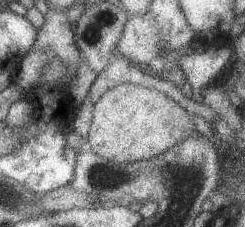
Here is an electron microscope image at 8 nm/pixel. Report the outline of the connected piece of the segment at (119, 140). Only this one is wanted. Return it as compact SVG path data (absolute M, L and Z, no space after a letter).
M123 82L106 89L93 105L87 148L99 157L117 164L161 155L196 132L192 115L155 88Z

